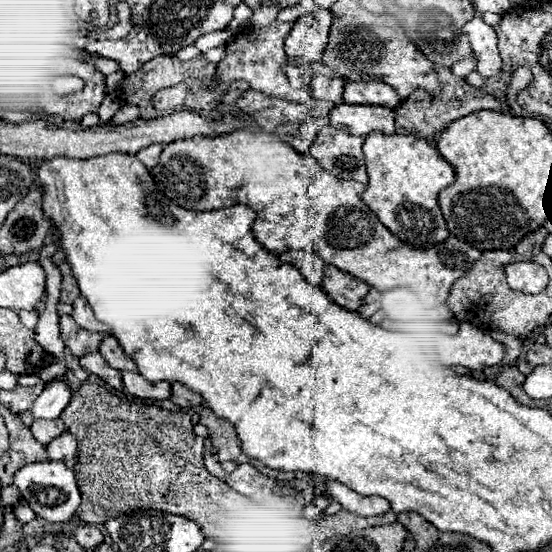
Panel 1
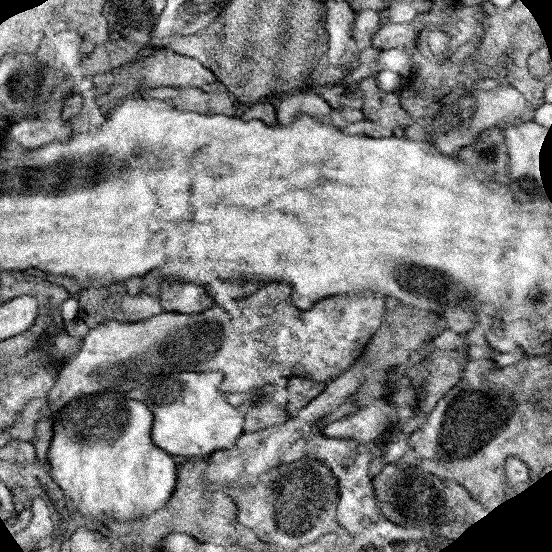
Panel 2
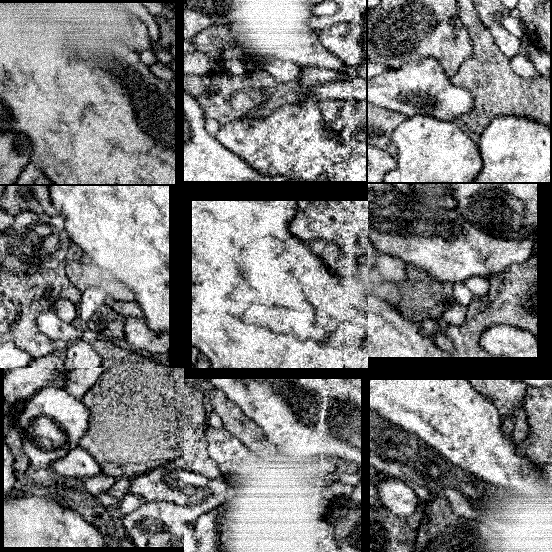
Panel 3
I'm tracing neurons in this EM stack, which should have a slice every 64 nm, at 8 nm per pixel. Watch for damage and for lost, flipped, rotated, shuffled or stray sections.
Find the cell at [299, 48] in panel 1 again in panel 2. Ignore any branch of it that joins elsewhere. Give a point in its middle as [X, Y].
[357, 510]

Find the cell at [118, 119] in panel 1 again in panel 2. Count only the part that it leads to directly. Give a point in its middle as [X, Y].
[448, 341]

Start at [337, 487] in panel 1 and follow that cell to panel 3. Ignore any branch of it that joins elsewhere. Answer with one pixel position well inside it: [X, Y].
[395, 495]

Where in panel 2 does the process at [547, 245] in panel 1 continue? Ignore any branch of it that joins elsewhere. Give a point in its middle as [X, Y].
[22, 453]

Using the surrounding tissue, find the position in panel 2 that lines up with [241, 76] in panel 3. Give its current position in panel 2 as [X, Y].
[398, 363]

